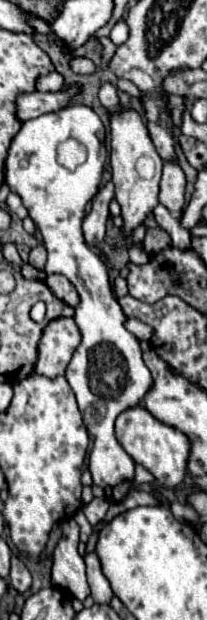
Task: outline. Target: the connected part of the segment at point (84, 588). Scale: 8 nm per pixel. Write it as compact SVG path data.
M67 520L63 524L63 538L59 540L53 554L53 584L67 592L73 598L85 600L89 596L89 584L85 578L85 562L77 552L79 544L79 526L75 520Z

